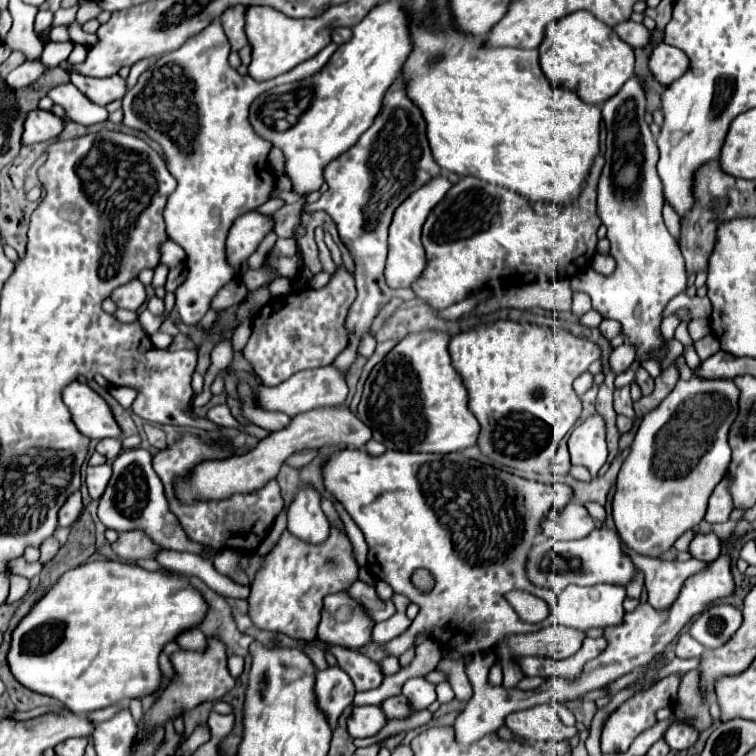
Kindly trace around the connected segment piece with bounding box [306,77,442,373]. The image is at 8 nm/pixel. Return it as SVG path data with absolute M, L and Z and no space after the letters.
M398 77L382 99L382 115L378 113L374 125L366 133L362 133L352 149L342 153L326 167L324 181L328 183L328 191L322 193L322 197L314 205L306 207L306 211L322 209L332 217L342 243L350 249L356 261L358 297L352 303L346 319L350 343L332 363L342 373L346 373L346 369L356 359L360 337L370 329L374 317L378 315L378 309L394 295L398 295L398 291L390 289L384 281L384 263L388 249L386 239L394 209L398 209L398 205L406 197L410 197L410 193L414 193L440 173L442 169L434 161L426 139L426 123L418 107L408 99L402 77Z

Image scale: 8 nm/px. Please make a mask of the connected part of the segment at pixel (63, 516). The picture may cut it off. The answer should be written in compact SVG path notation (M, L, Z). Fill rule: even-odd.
M74 493L64 505L62 505L58 513L58 525L60 527L70 527L78 515L82 511L82 499L80 499L80 493Z

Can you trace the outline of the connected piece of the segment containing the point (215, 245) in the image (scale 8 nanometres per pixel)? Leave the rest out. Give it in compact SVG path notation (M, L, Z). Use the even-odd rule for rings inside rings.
M212 21L198 35L190 37L180 49L158 57L124 95L122 123L130 129L144 131L152 141L160 143L168 157L168 169L178 181L176 191L168 197L164 219L170 239L176 241L188 255L188 279L176 289L176 311L186 325L198 323L210 309L210 301L218 289L236 277L234 269L226 263L224 253L228 229L238 215L262 205L276 183L276 177L272 169L268 171L266 163L272 145L258 137L248 123L250 103L274 85L300 81L318 73L334 49L338 49L338 45L330 43L326 49L308 61L302 61L292 71L258 83L250 75L243 76L228 65L230 43L220 21ZM180 71L184 87L190 89L190 103L196 109L178 109Z

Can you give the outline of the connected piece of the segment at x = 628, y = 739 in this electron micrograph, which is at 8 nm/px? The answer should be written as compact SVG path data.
M669 675L664 677L662 681L658 681L656 685L652 685L650 689L634 695L632 699L628 699L626 703L622 703L610 717L608 723L604 723L604 731L602 731L602 753L624 753L630 743L634 741L634 737L638 737L638 733L650 729L656 723L656 711L662 707L673 707L677 702L678 685L680 685L680 675Z

